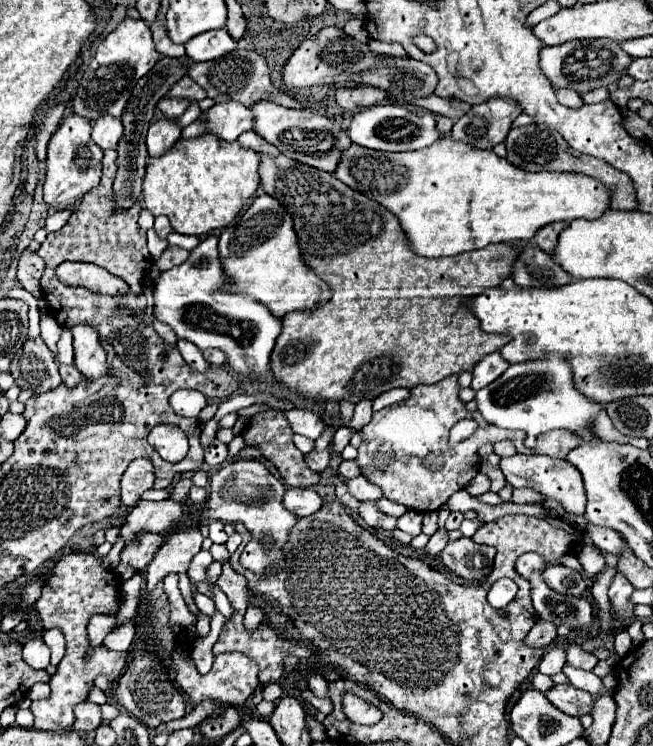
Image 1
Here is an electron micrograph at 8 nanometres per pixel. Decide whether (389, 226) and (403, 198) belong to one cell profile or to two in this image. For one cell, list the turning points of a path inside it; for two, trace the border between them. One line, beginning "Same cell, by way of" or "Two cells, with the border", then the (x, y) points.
Two cells, with the border (349, 186), (369, 196), (378, 204), (393, 212), (398, 217), (404, 232), (407, 234), (412, 250), (420, 256), (433, 259)

